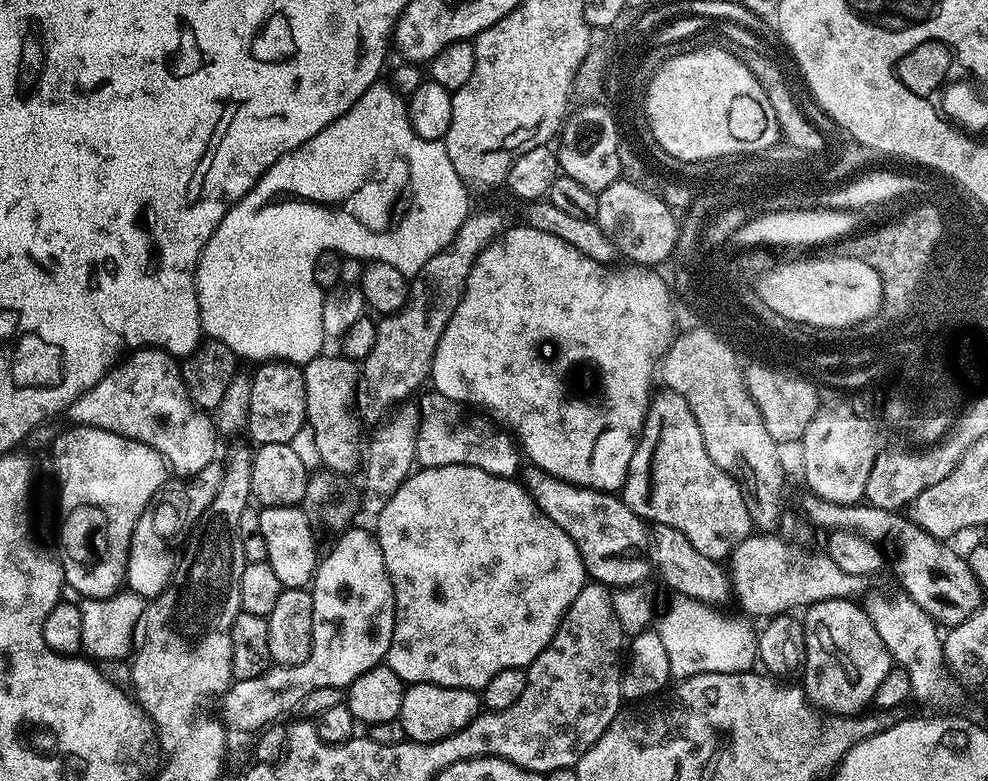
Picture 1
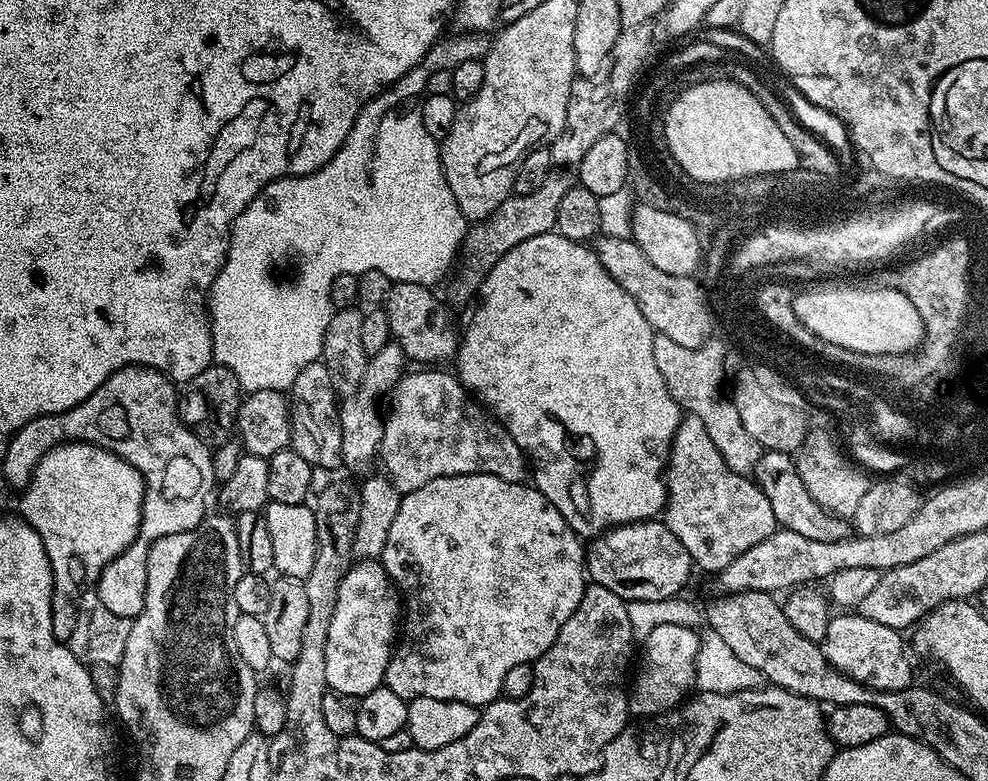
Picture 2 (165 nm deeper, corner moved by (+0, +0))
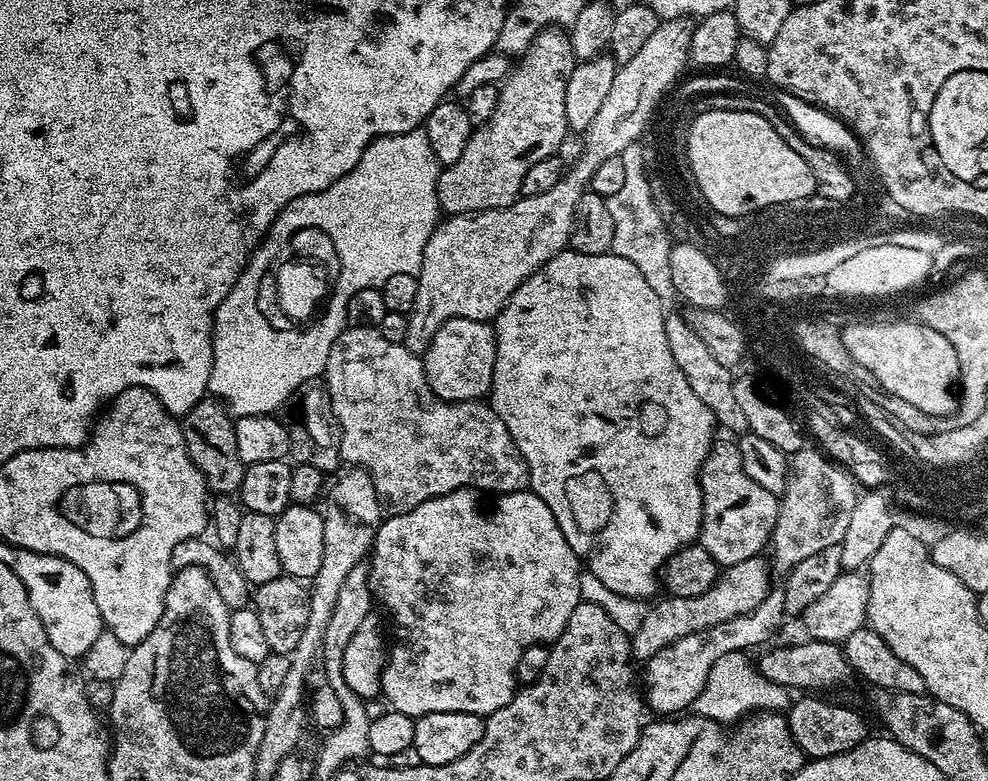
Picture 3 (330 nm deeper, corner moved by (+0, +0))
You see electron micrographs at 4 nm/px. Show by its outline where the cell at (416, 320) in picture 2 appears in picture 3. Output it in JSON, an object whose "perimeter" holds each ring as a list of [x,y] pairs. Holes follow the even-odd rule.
{"perimeter":[[[449,318],[445,324],[438,326],[434,338],[422,353],[424,377],[432,393],[439,400],[462,402],[463,400],[480,400],[487,397],[492,390],[492,374],[496,357],[496,330],[487,320],[470,318]]]}

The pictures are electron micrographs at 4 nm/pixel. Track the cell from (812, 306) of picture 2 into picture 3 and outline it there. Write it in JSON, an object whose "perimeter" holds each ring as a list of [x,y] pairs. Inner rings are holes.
{"perimeter":[[[896,320],[893,324],[856,324],[844,328],[842,335],[846,350],[873,374],[880,383],[880,388],[892,395],[897,395],[905,402],[913,403],[919,410],[932,416],[948,418],[958,408],[958,396],[953,391],[960,378],[960,363],[956,357],[954,346],[940,333],[924,322],[911,324],[908,320]]]}

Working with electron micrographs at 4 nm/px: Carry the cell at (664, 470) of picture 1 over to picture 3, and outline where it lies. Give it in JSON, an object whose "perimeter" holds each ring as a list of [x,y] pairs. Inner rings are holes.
{"perimeter":[[[713,443],[700,467],[700,489],[702,490],[702,522],[698,542],[714,558],[718,566],[729,568],[746,558],[761,555],[769,547],[772,531],[778,522],[780,502],[777,496],[770,494],[770,490],[762,490],[746,470],[742,470],[742,454],[739,443]]]}

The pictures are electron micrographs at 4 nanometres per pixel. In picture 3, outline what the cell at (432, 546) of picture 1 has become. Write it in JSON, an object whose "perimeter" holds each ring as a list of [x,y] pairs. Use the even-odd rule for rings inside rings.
{"perimeter":[[[459,488],[445,496],[430,498],[422,502],[422,506],[414,506],[414,510],[409,512],[397,516],[389,515],[376,529],[376,539],[372,542],[367,565],[368,586],[375,603],[384,604],[385,610],[392,615],[393,626],[396,627],[396,641],[393,644],[391,641],[390,651],[384,662],[380,691],[391,711],[401,712],[413,718],[439,712],[461,712],[487,718],[492,713],[502,710],[502,706],[509,704],[518,691],[518,658],[522,658],[522,654],[530,646],[548,646],[553,640],[557,640],[564,633],[570,614],[574,614],[574,610],[582,602],[579,592],[582,562],[574,554],[574,550],[570,550],[570,542],[566,542],[554,514],[550,514],[550,506],[546,506],[546,502],[542,502],[542,498],[538,498],[531,490],[502,492],[489,498],[477,489]]]}

